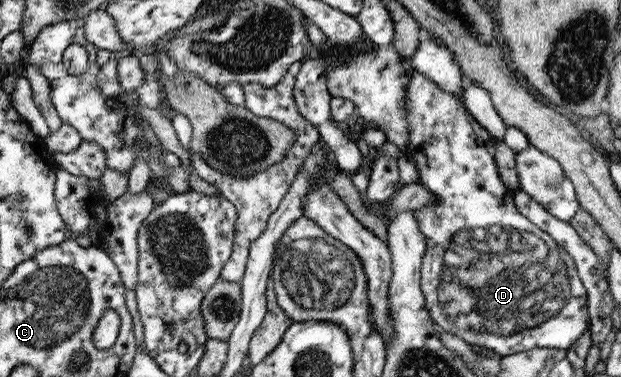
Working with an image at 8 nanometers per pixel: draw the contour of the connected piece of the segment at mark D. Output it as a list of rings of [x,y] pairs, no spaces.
[[[414,72],[412,80],[405,94],[407,102],[406,119],[408,119],[408,143],[403,152],[408,160],[412,160],[420,179],[418,184],[426,192],[432,192],[434,199],[415,210],[415,217],[420,230],[427,238],[427,250],[421,265],[421,291],[424,293],[426,306],[433,322],[438,328],[462,338],[468,344],[491,355],[505,357],[534,348],[567,350],[578,340],[579,336],[590,326],[589,310],[587,307],[587,292],[583,287],[574,260],[565,252],[564,248],[554,242],[553,238],[532,224],[523,214],[518,212],[514,202],[514,190],[504,186],[494,162],[496,143],[500,142],[492,134],[488,134],[476,119],[472,117],[463,105],[460,97],[450,91],[442,90],[435,82],[426,78],[425,74]]]

